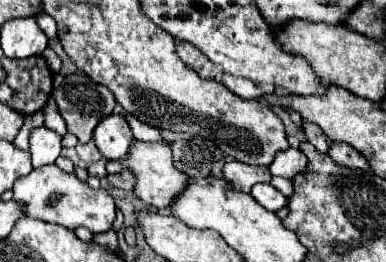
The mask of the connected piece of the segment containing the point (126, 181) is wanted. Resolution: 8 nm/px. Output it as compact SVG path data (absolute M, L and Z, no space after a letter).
M126 170L126 174L110 174L108 176L108 182L118 186L118 188L124 188L124 190L132 190L134 188L134 174L130 174L130 170Z

